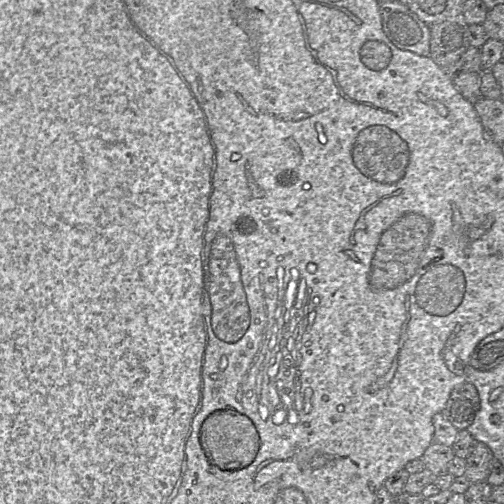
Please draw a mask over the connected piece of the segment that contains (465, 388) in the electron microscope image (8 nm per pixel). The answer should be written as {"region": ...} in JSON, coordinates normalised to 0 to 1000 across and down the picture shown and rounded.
{"region":[[[927,756],[899,770],[875,819],[913,855],[925,853],[940,837],[948,813],[948,776]]]}

